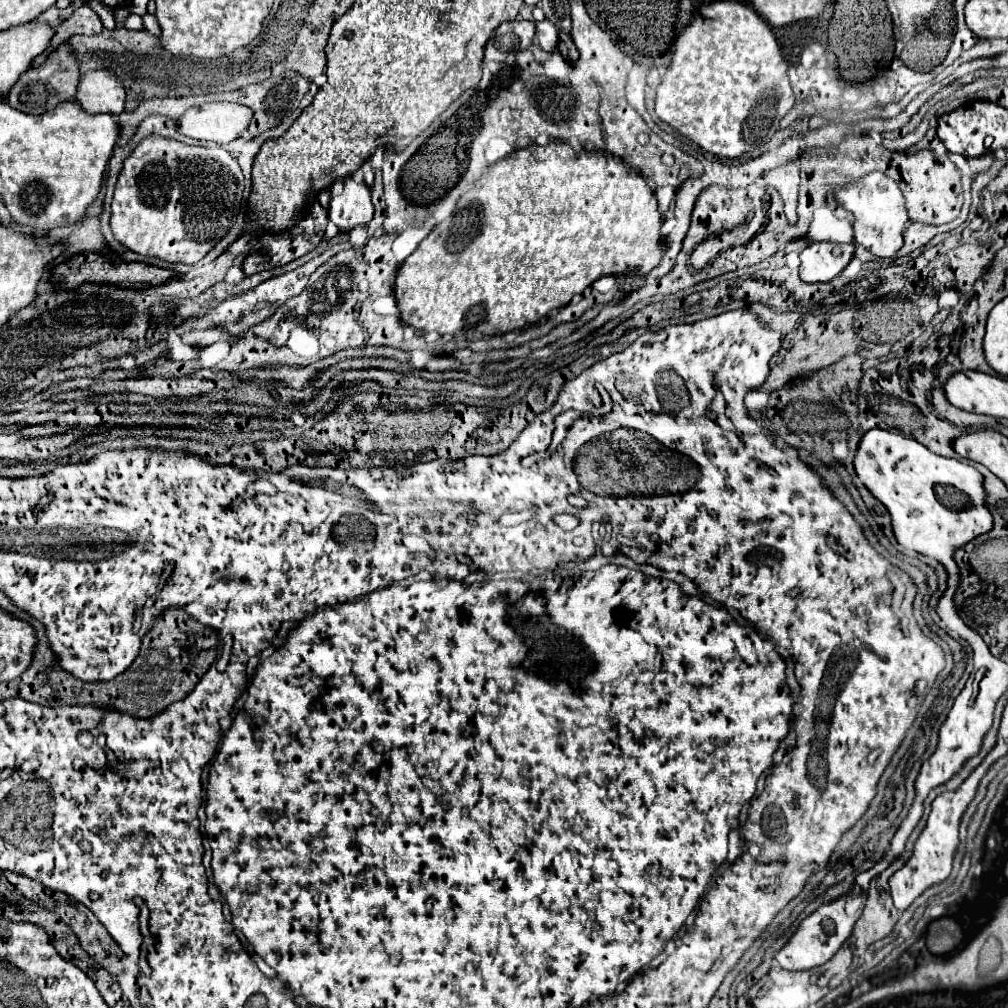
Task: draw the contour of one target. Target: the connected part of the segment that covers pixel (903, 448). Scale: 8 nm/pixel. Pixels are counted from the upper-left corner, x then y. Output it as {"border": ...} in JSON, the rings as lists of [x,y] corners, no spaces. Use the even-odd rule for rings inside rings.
{"border":[[[871,429],[861,437],[853,467],[869,493],[881,501],[889,515],[895,515],[893,531],[899,527],[905,529],[909,533],[909,543],[913,545],[911,549],[941,563],[949,575],[947,587],[955,589],[955,583],[959,581],[959,569],[953,561],[955,547],[993,529],[991,513],[983,503],[981,473],[967,461],[935,455],[915,439],[883,429]],[[941,531],[945,531],[945,541],[953,547],[933,547]]]}

